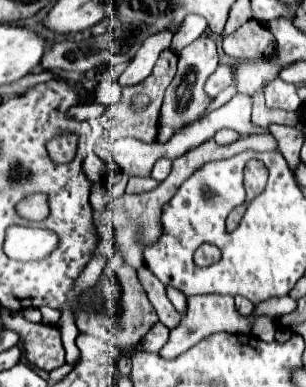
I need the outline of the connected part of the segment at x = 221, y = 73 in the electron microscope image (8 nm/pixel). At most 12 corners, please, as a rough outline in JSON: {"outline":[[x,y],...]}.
{"outline":[[221,64],[207,80],[209,96],[217,96],[233,82],[231,68]]}

